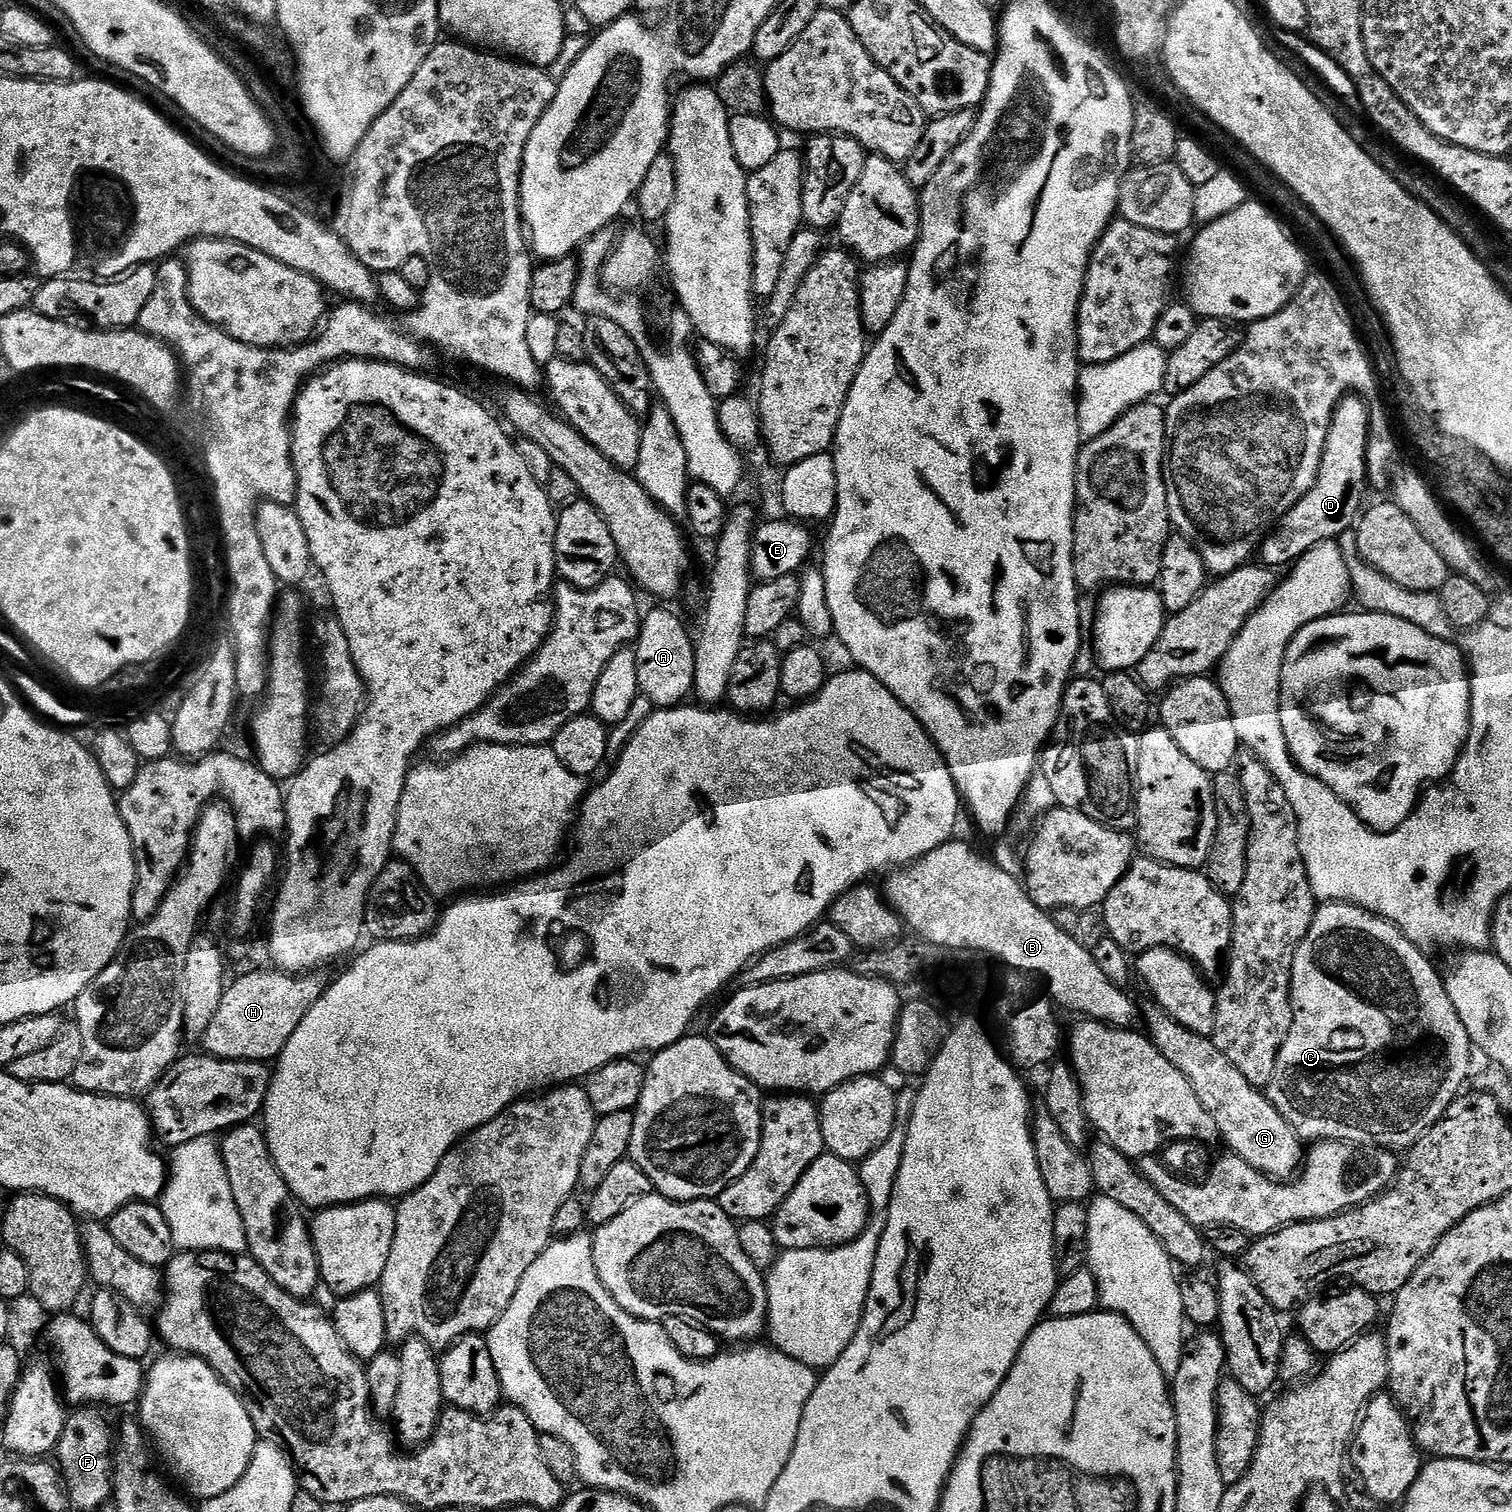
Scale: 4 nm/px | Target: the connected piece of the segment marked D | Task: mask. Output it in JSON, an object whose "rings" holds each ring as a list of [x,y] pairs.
{"rings":[[[1347,396],[1341,400],[1332,415],[1314,486],[1269,531],[1258,549],[1265,567],[1289,567],[1318,542],[1337,539],[1341,532],[1353,527],[1361,511],[1364,484],[1368,482],[1367,446],[1371,425],[1369,407],[1361,397]]]}

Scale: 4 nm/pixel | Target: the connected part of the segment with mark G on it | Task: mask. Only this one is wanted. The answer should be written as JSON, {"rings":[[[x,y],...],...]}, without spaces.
{"rings":[[[1148,1002],[1145,1008],[1143,1005],[1142,1024],[1143,1020],[1152,1045],[1160,1051],[1162,1058],[1166,1058],[1166,1062],[1170,1062],[1170,1066],[1174,1066],[1174,1070],[1182,1070],[1182,1078],[1186,1078],[1194,1094],[1198,1094],[1198,1102],[1202,1102],[1216,1124],[1219,1139],[1228,1143],[1227,1151],[1241,1156],[1265,1176],[1280,1182],[1291,1179],[1303,1165],[1304,1144],[1278,1114],[1267,1095],[1246,1082],[1240,1071],[1234,1070],[1234,1062],[1230,1062],[1230,1058],[1226,1058],[1226,1054],[1222,1054],[1209,1037],[1191,1032],[1159,1004]]]}

